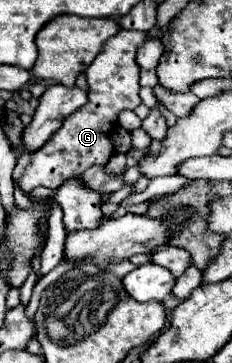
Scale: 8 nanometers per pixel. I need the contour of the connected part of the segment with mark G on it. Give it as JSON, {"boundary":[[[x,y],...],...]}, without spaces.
{"boundary":[[[119,30],[115,38],[107,40],[103,52],[91,62],[85,70],[88,84],[88,102],[75,110],[75,114],[67,116],[63,126],[51,136],[51,140],[31,154],[31,164],[25,168],[19,178],[19,186],[27,192],[37,186],[57,188],[71,176],[79,176],[87,168],[95,164],[105,164],[113,156],[111,130],[117,124],[117,116],[121,110],[137,108],[141,104],[139,98],[139,66],[135,62],[137,48],[145,42],[145,32],[137,30]]]}

